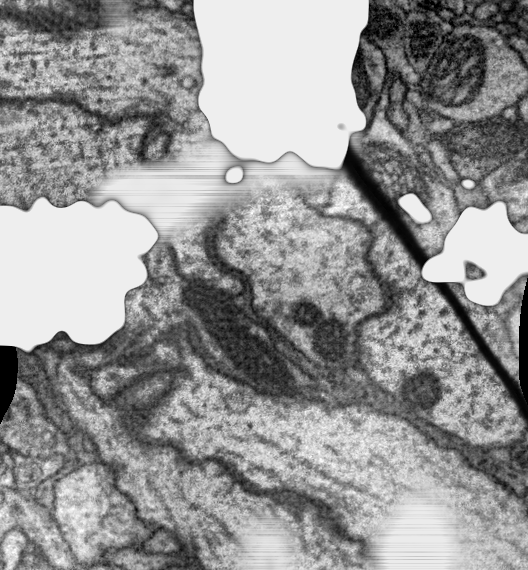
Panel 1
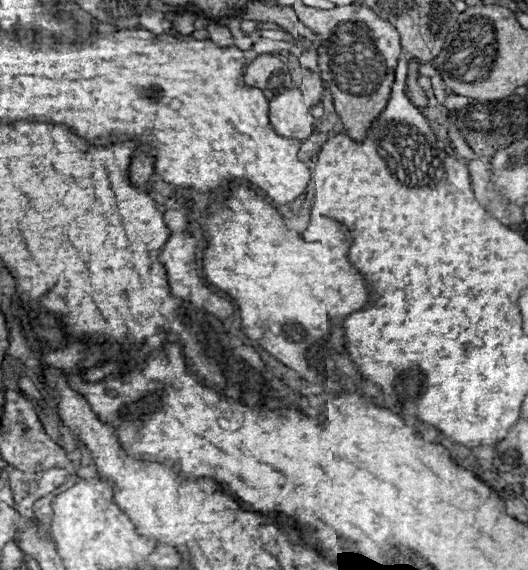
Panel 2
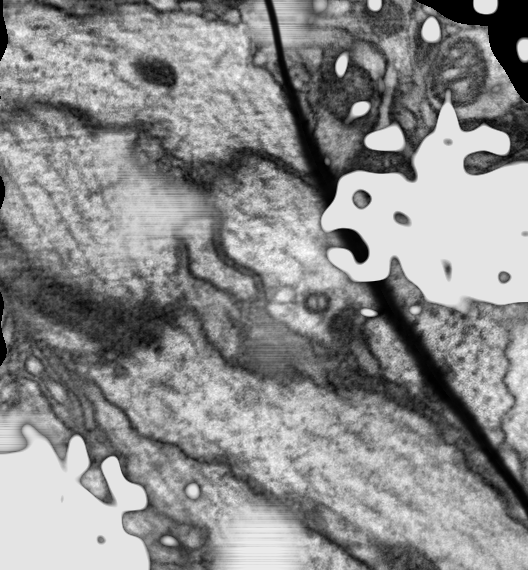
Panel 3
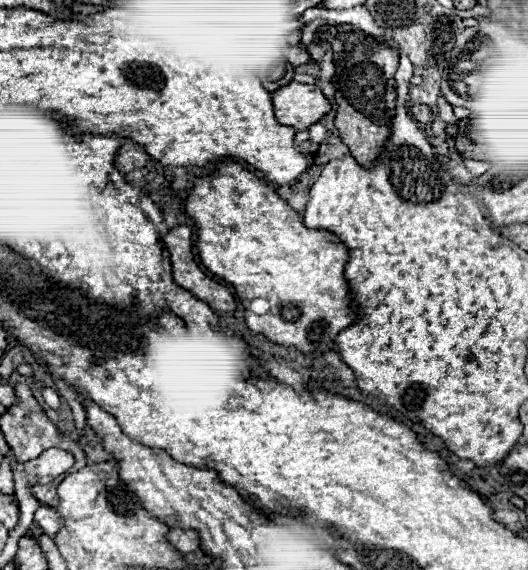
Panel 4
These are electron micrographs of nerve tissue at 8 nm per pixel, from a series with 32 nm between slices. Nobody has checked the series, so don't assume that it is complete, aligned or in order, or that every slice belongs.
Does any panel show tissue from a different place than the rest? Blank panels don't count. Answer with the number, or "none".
none

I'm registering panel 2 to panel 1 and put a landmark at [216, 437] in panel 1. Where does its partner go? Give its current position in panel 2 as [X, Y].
[210, 455]

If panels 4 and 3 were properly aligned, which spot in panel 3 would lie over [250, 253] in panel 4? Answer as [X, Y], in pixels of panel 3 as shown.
[278, 240]

